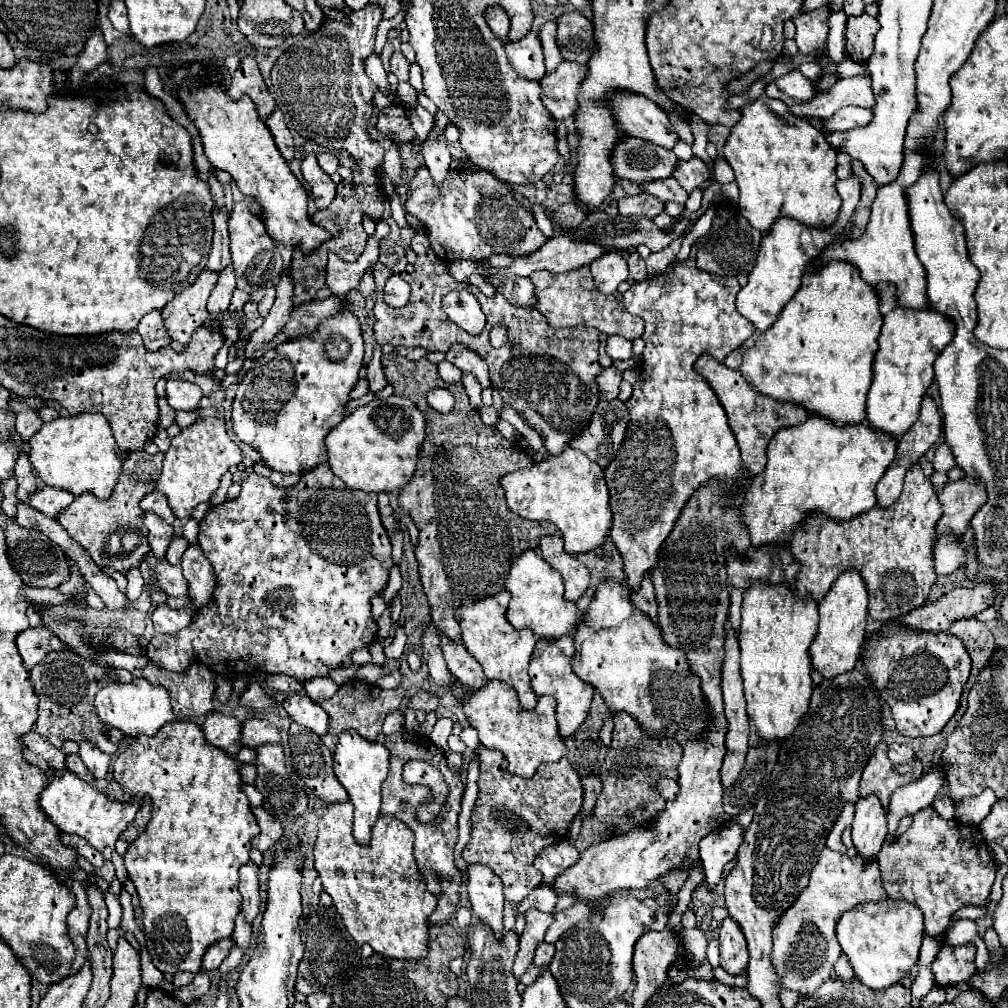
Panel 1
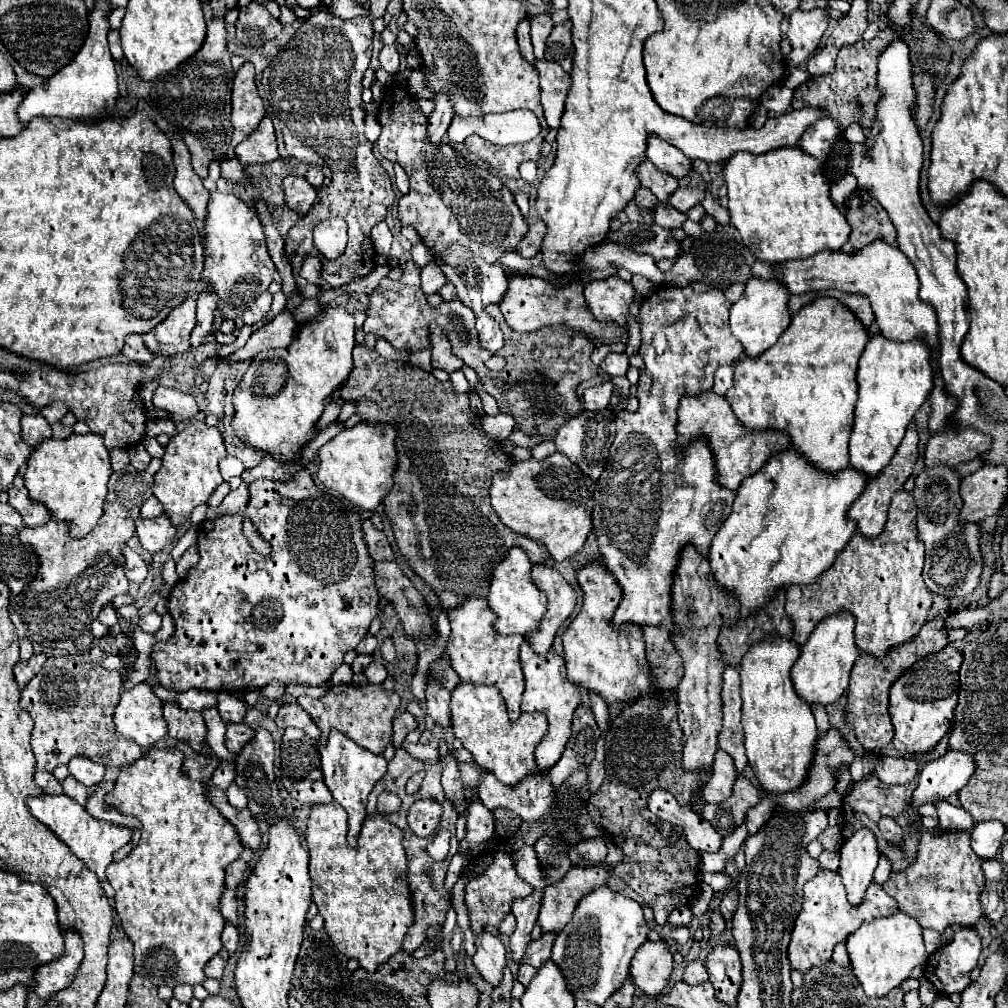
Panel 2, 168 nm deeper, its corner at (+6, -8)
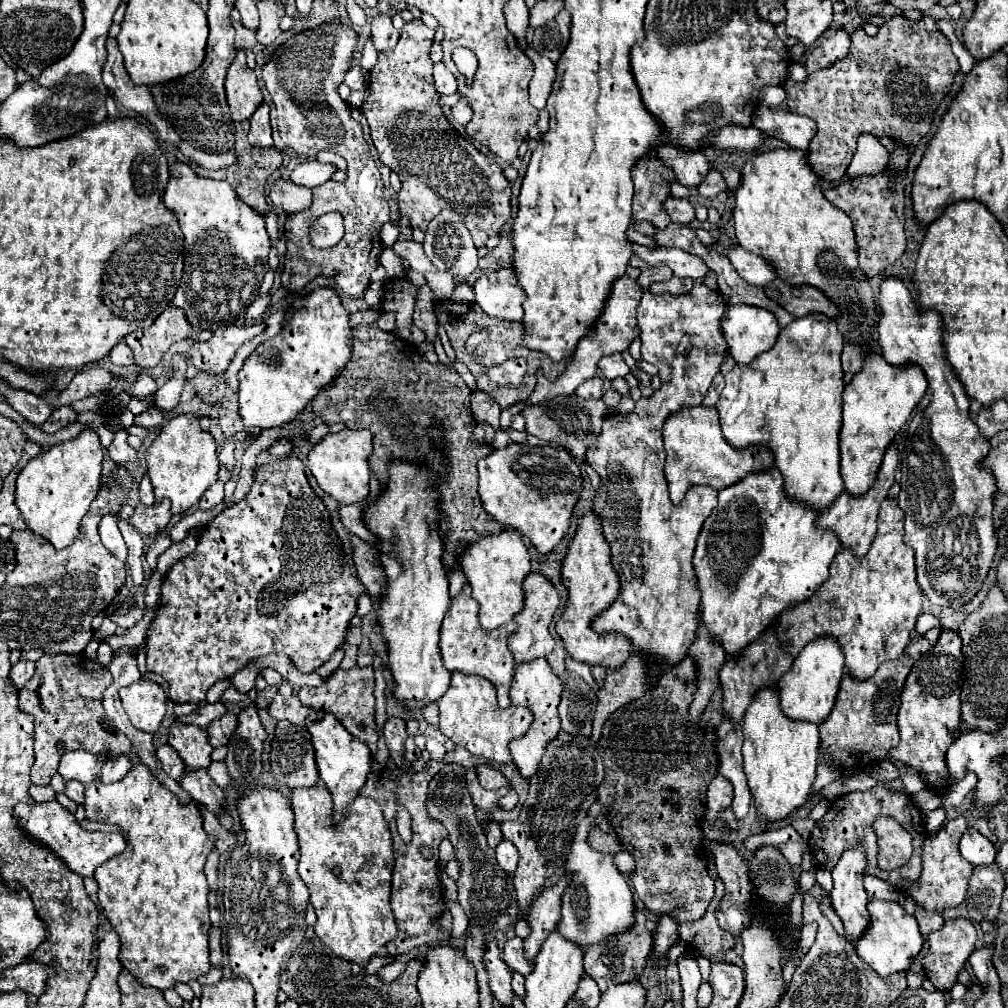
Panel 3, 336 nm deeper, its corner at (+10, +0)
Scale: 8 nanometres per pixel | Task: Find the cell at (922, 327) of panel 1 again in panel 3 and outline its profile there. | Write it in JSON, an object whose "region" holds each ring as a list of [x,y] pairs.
{"region":[[[870,352],[864,358],[862,370],[844,388],[842,404],[842,430],[840,430],[840,452],[842,452],[842,480],[848,492],[862,494],[876,480],[876,472],[882,464],[888,444],[894,440],[898,430],[904,426],[914,406],[926,392],[926,378],[918,366],[892,366],[878,352]]]}

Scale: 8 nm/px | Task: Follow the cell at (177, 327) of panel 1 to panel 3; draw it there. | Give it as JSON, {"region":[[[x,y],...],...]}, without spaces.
{"region":[[[170,306],[170,308],[166,308],[166,310],[154,320],[154,324],[152,324],[148,330],[128,334],[128,336],[126,336],[126,344],[132,348],[138,366],[156,366],[156,364],[162,360],[162,356],[166,354],[166,350],[168,350],[174,342],[184,340],[184,338],[190,334],[190,330],[192,330],[192,326],[190,326],[190,322],[186,320],[186,314],[184,314],[180,308]]]}

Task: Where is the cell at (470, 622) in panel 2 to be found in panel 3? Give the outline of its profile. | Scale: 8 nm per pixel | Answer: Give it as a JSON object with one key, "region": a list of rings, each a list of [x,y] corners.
{"region":[[[464,584],[462,592],[452,598],[452,606],[444,616],[442,630],[440,630],[440,650],[444,666],[450,672],[462,672],[466,676],[478,674],[486,680],[490,680],[498,690],[498,704],[500,708],[510,706],[510,684],[514,680],[514,656],[510,656],[508,650],[508,636],[510,628],[496,628],[496,630],[484,630],[478,624],[478,602],[470,596],[470,586]]]}

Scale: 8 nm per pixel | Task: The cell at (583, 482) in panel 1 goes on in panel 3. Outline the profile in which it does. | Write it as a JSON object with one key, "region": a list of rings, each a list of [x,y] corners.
{"region":[[[508,444],[502,450],[494,450],[494,454],[478,460],[480,472],[480,500],[490,516],[504,526],[510,526],[524,534],[538,552],[550,552],[566,534],[572,522],[572,514],[578,502],[578,490],[582,490],[582,472],[574,458],[564,448],[552,446],[528,446],[528,444]]]}

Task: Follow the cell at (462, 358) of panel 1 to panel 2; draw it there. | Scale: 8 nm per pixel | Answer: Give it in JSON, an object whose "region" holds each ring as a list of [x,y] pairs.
{"region":[[[438,324],[428,326],[428,336],[430,336],[430,352],[432,352],[432,368],[446,370],[448,374],[454,370],[460,370],[464,366],[462,360],[458,360],[452,354],[452,346],[448,342],[448,336],[442,332]]]}

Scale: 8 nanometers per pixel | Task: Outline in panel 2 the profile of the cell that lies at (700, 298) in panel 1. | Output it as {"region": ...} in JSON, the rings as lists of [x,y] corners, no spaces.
{"region":[[[690,284],[686,288],[666,288],[666,286],[658,286],[654,296],[652,298],[646,298],[642,308],[640,308],[640,320],[642,320],[642,346],[640,346],[640,356],[646,364],[646,372],[642,372],[640,376],[640,382],[638,382],[638,400],[640,400],[640,408],[638,412],[634,414],[628,414],[628,412],[618,412],[614,422],[616,422],[616,436],[614,436],[614,442],[610,446],[610,456],[608,456],[608,464],[604,468],[604,474],[598,478],[596,482],[596,492],[594,492],[594,518],[592,518],[592,524],[596,528],[596,538],[598,538],[598,548],[600,548],[600,554],[604,556],[604,564],[606,568],[614,574],[614,578],[618,580],[618,584],[622,586],[624,590],[624,596],[620,600],[620,606],[616,608],[616,614],[614,614],[614,624],[636,624],[636,626],[658,626],[658,628],[664,628],[668,630],[670,634],[674,634],[674,622],[672,622],[672,576],[678,568],[678,562],[680,562],[680,552],[686,544],[694,546],[698,550],[700,556],[708,556],[708,546],[710,546],[710,540],[714,538],[714,532],[718,532],[718,528],[722,526],[722,520],[726,520],[726,516],[730,516],[730,508],[732,508],[732,502],[734,502],[734,492],[718,486],[718,482],[714,480],[714,462],[710,460],[710,450],[706,448],[706,440],[694,440],[690,442],[690,448],[686,448],[684,452],[684,458],[680,460],[674,452],[674,438],[676,438],[676,432],[674,432],[674,424],[676,424],[676,410],[678,410],[678,402],[682,396],[698,396],[706,390],[712,390],[712,384],[714,384],[714,372],[718,366],[722,364],[732,364],[740,358],[742,354],[742,344],[732,336],[730,328],[728,328],[728,310],[730,310],[730,304],[728,300],[724,298],[724,292],[718,290],[718,288],[708,288],[706,284]]]}

